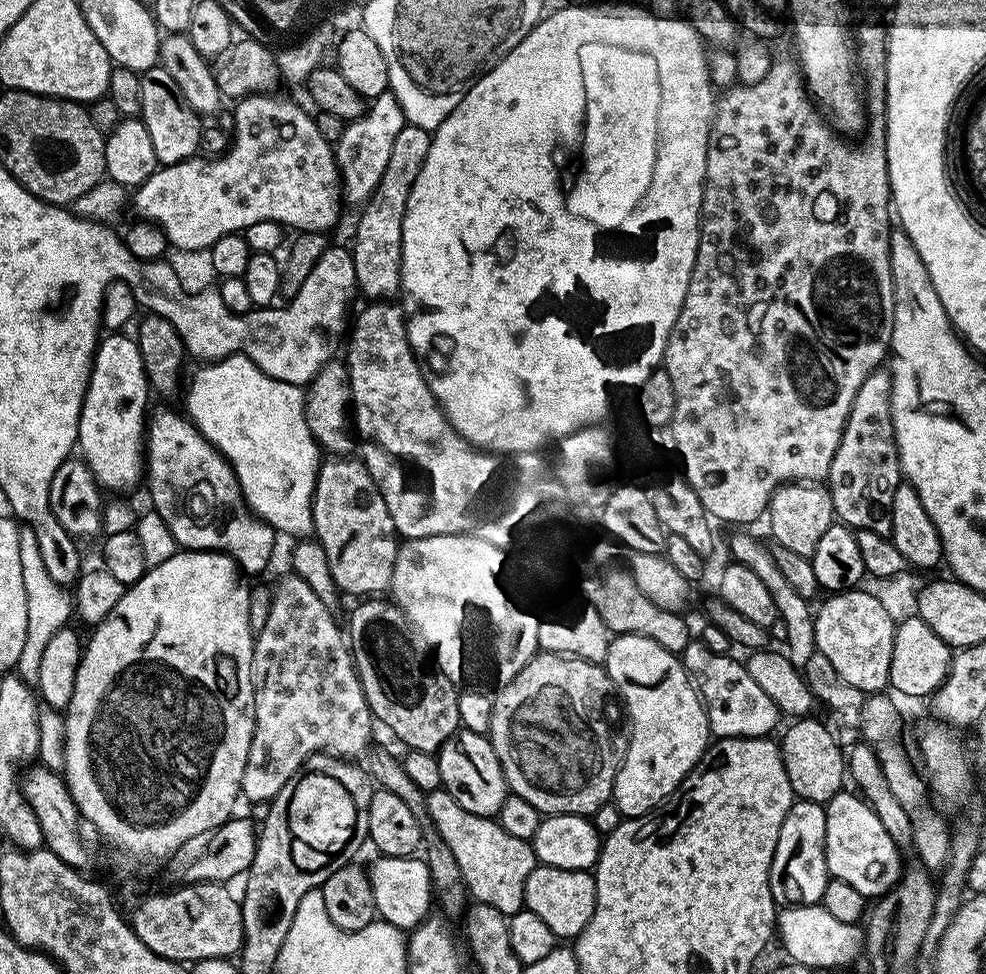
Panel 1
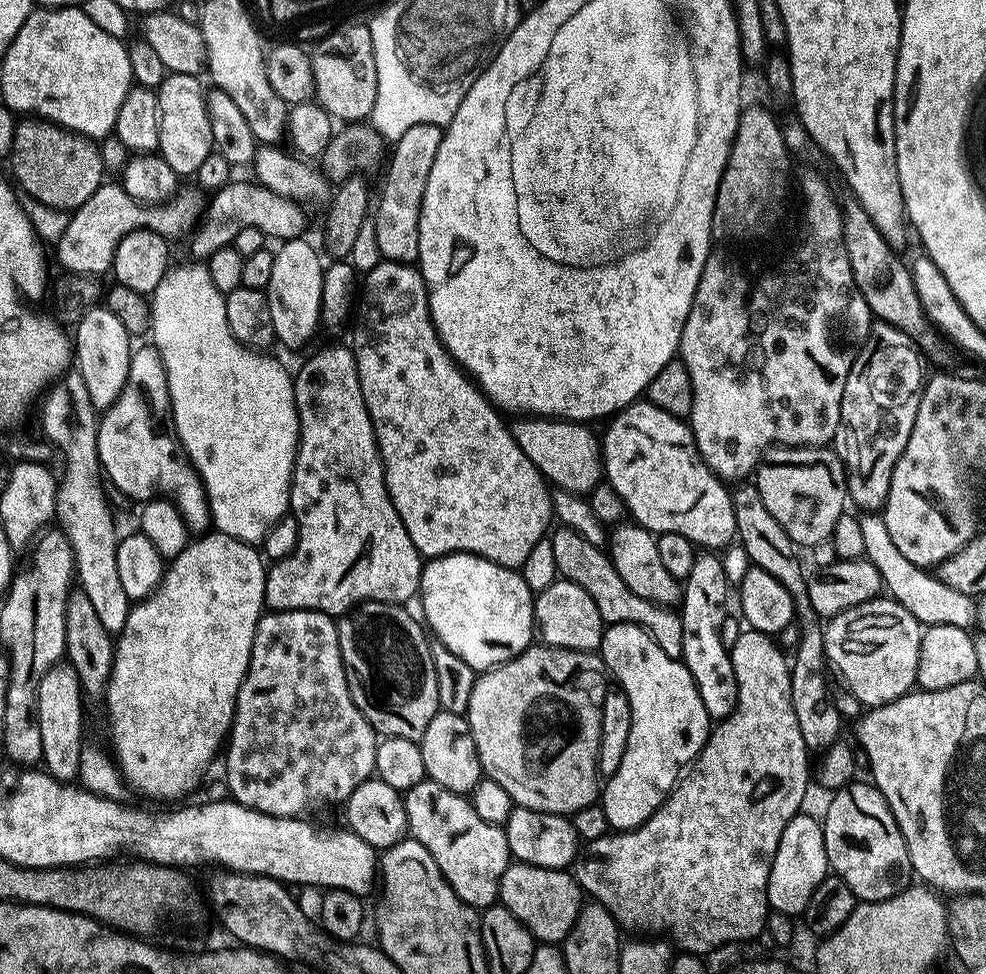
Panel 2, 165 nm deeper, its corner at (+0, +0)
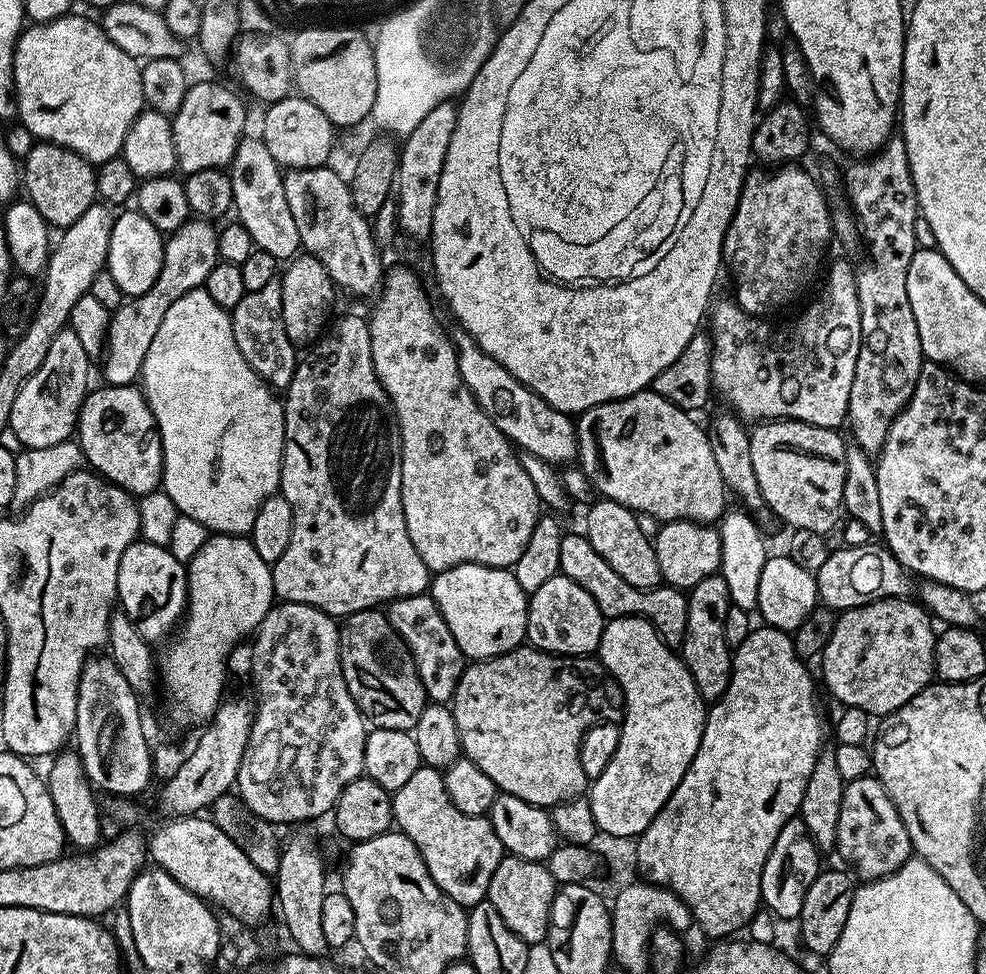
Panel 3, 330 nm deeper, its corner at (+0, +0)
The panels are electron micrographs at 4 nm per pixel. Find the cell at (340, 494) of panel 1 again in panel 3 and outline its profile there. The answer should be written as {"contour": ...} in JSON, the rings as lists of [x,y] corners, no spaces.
{"contour":[[[344,316],[336,325],[334,324],[323,333],[322,339],[312,348],[317,347],[313,352],[308,352],[305,356],[303,353],[302,359],[296,365],[294,378],[282,396],[284,405],[284,457],[280,467],[278,492],[279,495],[286,498],[286,502],[292,504],[294,534],[290,534],[290,546],[286,546],[286,554],[282,554],[282,558],[278,558],[278,562],[271,565],[271,569],[272,591],[281,601],[289,604],[309,604],[312,608],[325,612],[327,616],[343,618],[367,608],[387,605],[388,601],[397,600],[403,596],[425,595],[430,588],[430,573],[426,562],[422,562],[418,550],[414,550],[414,542],[410,542],[410,534],[406,530],[406,518],[402,510],[400,424],[396,421],[396,411],[392,409],[392,400],[386,394],[386,390],[374,370],[368,320],[360,316]]]}

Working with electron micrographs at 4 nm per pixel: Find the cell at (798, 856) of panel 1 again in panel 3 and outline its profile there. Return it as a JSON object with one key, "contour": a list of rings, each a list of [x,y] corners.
{"contour":[[[800,819],[786,822],[762,870],[760,898],[763,907],[769,908],[774,915],[781,916],[784,920],[795,921],[802,910],[802,898],[806,898],[806,890],[810,890],[810,882],[814,882],[816,875],[822,870],[820,859],[822,859],[822,853],[810,838],[806,826]]]}

